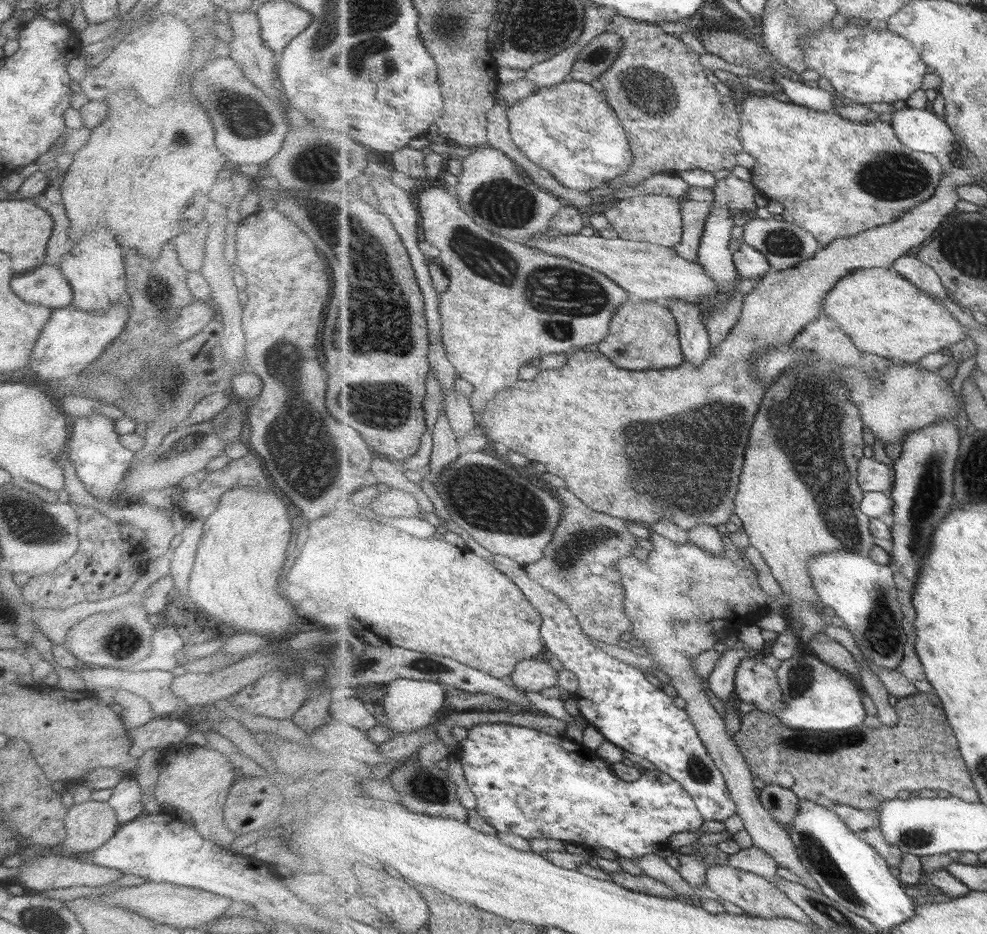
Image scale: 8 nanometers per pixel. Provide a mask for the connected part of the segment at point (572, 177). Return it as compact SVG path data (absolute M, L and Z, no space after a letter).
M567 80L554 88L536 91L523 98L509 109L511 133L516 144L536 164L550 170L554 176L568 188L576 190L592 190L606 185L610 179L627 173L634 162L634 153L627 128L616 109L592 84Z

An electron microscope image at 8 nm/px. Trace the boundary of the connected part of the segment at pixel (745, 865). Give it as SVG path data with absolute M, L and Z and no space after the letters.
M755 844L749 849L742 849L738 854L730 855L729 864L764 878L772 883L779 881L778 870L781 864L769 852Z

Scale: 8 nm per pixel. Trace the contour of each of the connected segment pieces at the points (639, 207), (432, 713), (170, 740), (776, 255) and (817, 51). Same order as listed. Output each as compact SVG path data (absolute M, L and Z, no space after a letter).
M644 193L617 201L611 209L604 213L613 229L626 240L637 240L675 248L677 244L681 243L685 233L683 201L683 198L668 193Z
M408 678L395 680L387 686L386 695L382 700L388 718L388 722L382 727L382 730L388 726L396 737L398 735L407 735L419 728L434 724L438 712L446 706L447 689L449 687L442 684L442 682Z
M185 716L167 718L155 717L142 726L127 727L127 735L131 738L130 754L137 760L149 749L176 745L186 738L190 725Z
M756 217L755 219L756 220L752 220L752 222L745 227L745 242L757 248L760 252L763 252L777 271L794 268L797 264L814 258L817 252L824 248L812 232L801 226L785 220L780 222L780 220L773 218L762 219Z
M825 22L819 34L807 34L801 43L812 70L826 78L838 92L864 105L872 102L892 105L908 100L924 88L926 74L930 72L930 65L908 37L889 29L878 31L870 24L862 27L848 22L838 31L831 22Z

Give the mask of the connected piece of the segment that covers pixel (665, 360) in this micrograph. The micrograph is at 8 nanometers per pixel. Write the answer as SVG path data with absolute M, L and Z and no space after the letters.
M633 297L624 303L611 320L611 331L599 344L600 350L610 357L618 368L631 371L676 368L687 359L681 340L679 321L666 303L642 301Z

